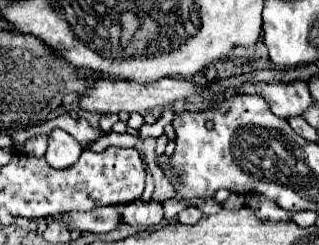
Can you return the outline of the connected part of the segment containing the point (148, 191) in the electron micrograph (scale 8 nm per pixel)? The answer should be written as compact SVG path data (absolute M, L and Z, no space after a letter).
M141 153L141 158L143 161L143 167L146 171L146 174L147 174L146 175L146 186L145 186L144 191L143 191L141 200L148 202L152 198L152 194L153 194L153 190L154 190L154 183L153 183L151 171L147 166L147 163L145 161L145 156L143 155L143 153Z

